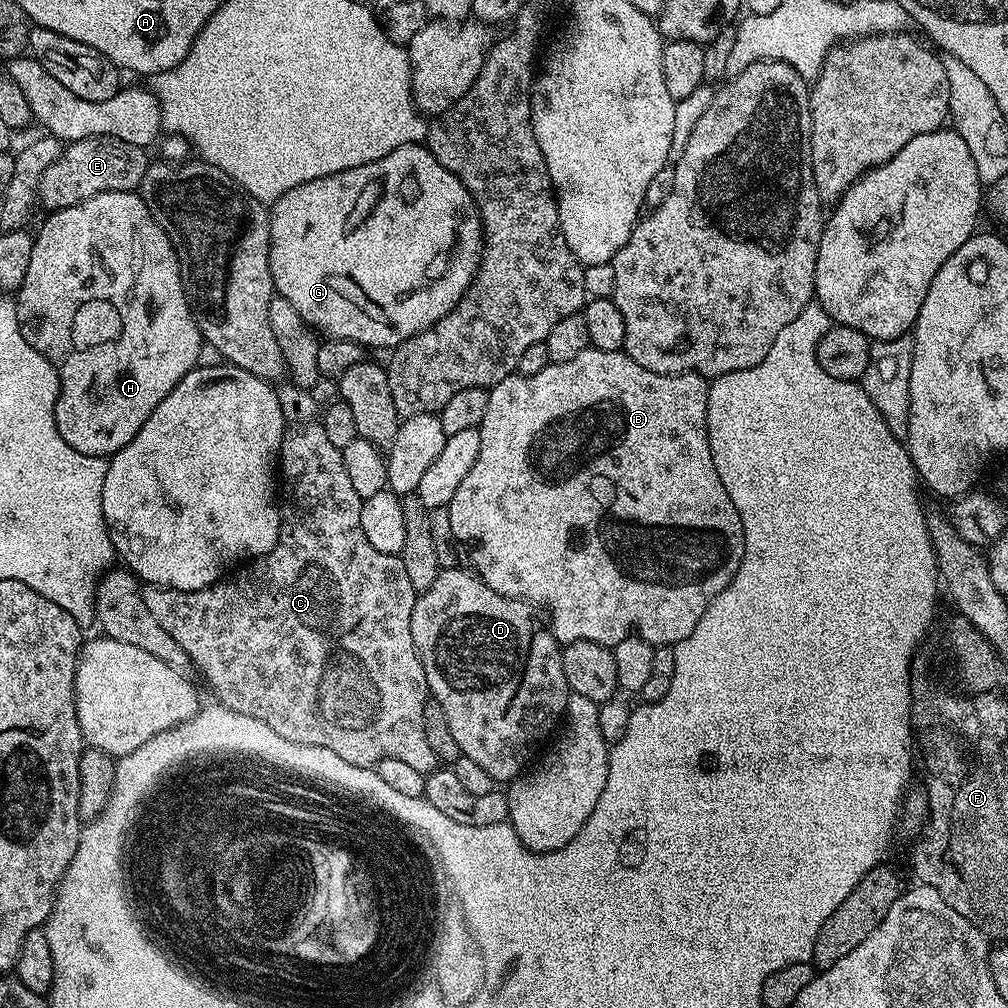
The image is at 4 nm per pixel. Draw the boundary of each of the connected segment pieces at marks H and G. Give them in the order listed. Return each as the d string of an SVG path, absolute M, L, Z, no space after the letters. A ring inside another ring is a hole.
M94 194L94 198L47 218L34 232L30 267L14 296L16 317L22 338L55 366L60 379L60 397L56 399L58 434L82 454L108 458L129 444L162 398L196 367L202 343L200 327L184 292L180 259L139 194Z
M407 144L398 146L398 150L390 150L386 158L378 158L374 162L366 162L362 166L354 166L350 170L342 170L338 174L330 174L326 178L314 178L305 184L294 186L294 190L286 190L282 198L271 205L270 215L270 274L275 295L286 298L294 310L312 329L325 337L334 340L349 340L359 344L365 350L371 348L396 349L414 334L432 328L442 317L450 314L454 306L466 294L466 290L480 269L480 255L484 249L484 227L480 224L480 211L472 200L472 195L462 186L438 158L424 144Z

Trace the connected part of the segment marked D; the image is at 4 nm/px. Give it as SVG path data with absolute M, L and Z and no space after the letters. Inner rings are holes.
M457 566L441 570L438 578L434 578L434 586L430 586L426 591L417 595L414 610L410 614L410 634L414 634L414 646L420 655L422 670L426 674L431 699L436 700L438 706L442 706L442 711L446 713L446 723L450 726L454 739L458 741L460 755L470 758L477 766L482 766L482 770L486 770L490 774L493 782L500 782L500 780L511 782L529 767L528 759L535 754L536 747L555 728L557 731L566 710L570 689L566 682L566 674L562 670L562 645L553 638L551 627L545 621L543 624L532 613L535 611L533 605L529 604L528 601L515 600L509 596L498 594L498 590L490 590L490 586L486 586L486 582L480 579L475 571L465 568Z

